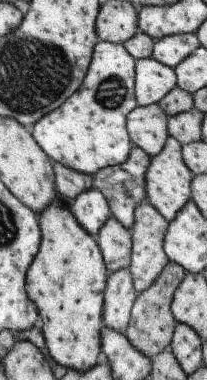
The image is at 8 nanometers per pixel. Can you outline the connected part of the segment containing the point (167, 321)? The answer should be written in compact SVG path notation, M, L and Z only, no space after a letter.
M169 261L160 272L160 275L152 282L152 285L149 285L148 289L137 295L132 306L125 335L136 349L139 349L151 359L162 353L171 344L178 322L172 313L171 303L174 292L178 284L184 279L185 274L186 271L181 265Z

